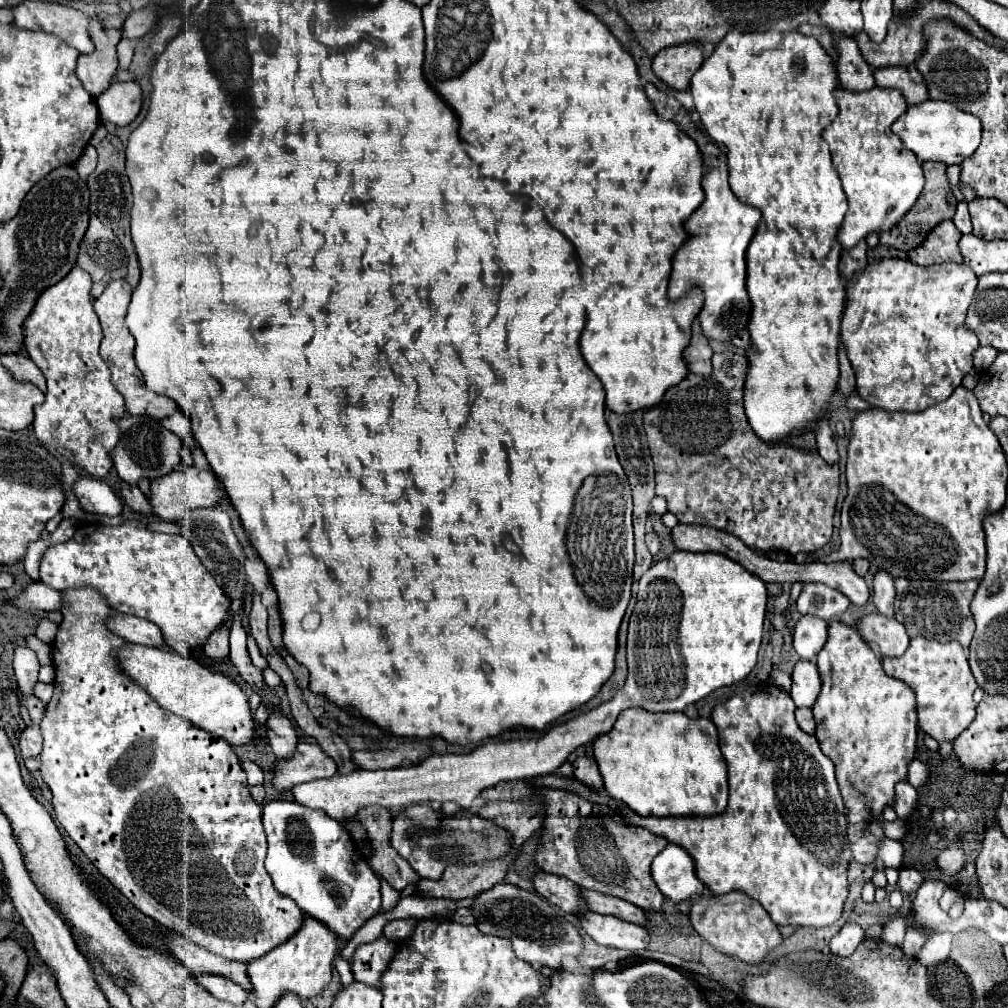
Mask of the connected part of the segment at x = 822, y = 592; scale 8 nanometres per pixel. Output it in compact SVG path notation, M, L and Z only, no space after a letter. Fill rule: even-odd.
M805 583L797 599L797 611L801 615L817 615L825 621L837 619L849 605L851 601L843 593L823 583Z

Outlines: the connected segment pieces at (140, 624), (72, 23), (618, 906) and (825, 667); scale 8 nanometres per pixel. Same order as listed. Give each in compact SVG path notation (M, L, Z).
M113 611L111 617L105 621L105 625L111 633L115 633L117 637L121 637L129 643L141 643L141 645L149 645L149 647L165 647L159 627L147 619Z
M21 1L13 7L13 11L15 25L21 29L53 33L75 47L79 53L91 53L95 49L87 33L89 15L77 9L43 1Z
M583 889L583 897L587 897L587 905L591 905L591 911L601 915L613 915L623 921L631 921L635 925L647 927L647 913L619 897L603 895L603 893L591 893L589 889Z
M831 623L829 625L829 641L827 641L827 645L817 655L817 667L819 667L819 673L821 673L823 689L819 693L817 703L813 705L813 715L815 715L815 721L817 721L817 733L815 733L815 737L817 737L819 745L821 745L821 751L835 763L837 783L839 783L839 789L841 789L841 795L843 795L843 801L845 801L845 807L847 807L849 823L861 823L861 821L867 821L867 819L873 819L873 817L881 817L887 807L893 807L895 805L895 785L901 783L901 781L907 781L907 765L915 757L915 749L917 749L917 709L915 709L915 693L901 679L889 677L883 671L883 667L881 667L881 659L871 651L871 647L869 645L863 645L863 639L859 637L859 633L855 633L851 627L847 627L843 623Z

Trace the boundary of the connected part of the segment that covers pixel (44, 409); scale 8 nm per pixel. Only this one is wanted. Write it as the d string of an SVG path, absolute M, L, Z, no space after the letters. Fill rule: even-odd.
M75 265L63 281L51 285L39 295L33 313L27 317L27 323L23 325L23 335L25 335L23 345L29 359L43 371L47 379L45 403L41 407L35 407L33 431L37 441L55 449L61 457L85 469L89 475L101 479L113 467L109 451L119 441L119 427L115 425L113 419L125 415L125 401L121 393L113 387L109 379L109 369L99 355L101 325L97 313L93 311L93 299L89 297L89 291L91 291L91 277Z

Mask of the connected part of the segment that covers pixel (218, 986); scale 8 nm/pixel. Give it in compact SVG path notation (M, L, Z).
M199 973L195 975L197 983L203 985L211 995L223 999L223 1001L231 1001L231 1003L243 1003L249 999L249 993L245 989L241 989L237 983L233 983L231 979L223 977L223 975L215 975L215 973Z

